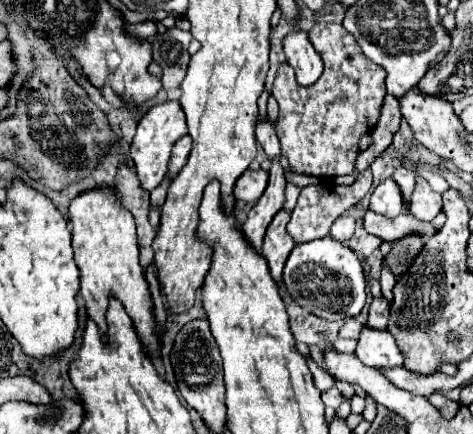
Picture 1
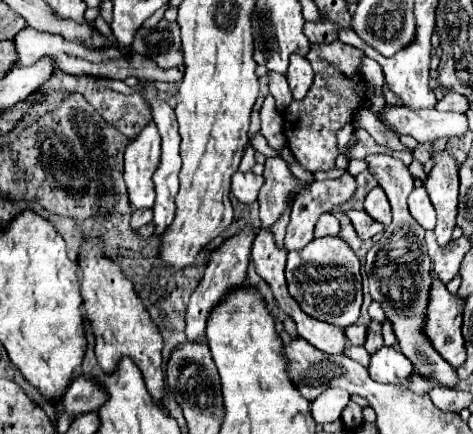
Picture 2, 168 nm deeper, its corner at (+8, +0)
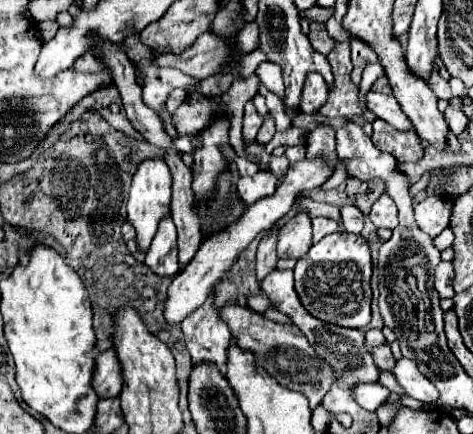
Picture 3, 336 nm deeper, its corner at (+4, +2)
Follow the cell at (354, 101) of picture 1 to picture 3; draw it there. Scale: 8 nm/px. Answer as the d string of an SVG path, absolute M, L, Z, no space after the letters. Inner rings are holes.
M320 124L306 136L306 158L324 158L326 162L336 162L336 130L332 126Z

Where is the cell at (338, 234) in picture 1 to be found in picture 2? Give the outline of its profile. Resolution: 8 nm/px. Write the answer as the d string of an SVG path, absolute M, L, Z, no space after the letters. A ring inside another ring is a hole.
M322 214L316 222L316 228L314 228L314 236L316 238L322 238L322 236L336 236L340 232L340 224L338 220L332 216L332 214Z

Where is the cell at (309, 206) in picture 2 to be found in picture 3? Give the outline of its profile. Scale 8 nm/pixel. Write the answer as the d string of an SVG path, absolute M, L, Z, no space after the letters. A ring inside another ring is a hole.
M306 212L296 214L280 228L278 256L302 258L312 246L312 218Z

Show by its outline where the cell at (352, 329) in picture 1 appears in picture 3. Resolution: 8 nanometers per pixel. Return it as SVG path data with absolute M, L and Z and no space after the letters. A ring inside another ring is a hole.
M370 328L370 330L366 332L366 346L368 346L368 348L372 348L372 346L380 346L380 344L384 344L384 342L386 342L386 338L384 338L382 330L378 330L378 328Z

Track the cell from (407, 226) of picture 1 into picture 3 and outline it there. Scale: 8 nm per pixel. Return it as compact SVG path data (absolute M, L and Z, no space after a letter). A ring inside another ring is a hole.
M342 206L342 220L344 220L344 228L350 234L360 234L364 228L364 214L360 212L360 208L356 206Z

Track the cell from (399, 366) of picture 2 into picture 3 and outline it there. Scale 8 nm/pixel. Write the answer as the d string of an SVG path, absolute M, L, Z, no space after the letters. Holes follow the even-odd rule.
M400 358L400 360L396 360L392 374L396 376L398 384L406 390L408 396L412 396L420 402L436 402L438 390L432 386L432 382L424 374L420 374L420 370L416 368L416 362L412 362L408 358Z

